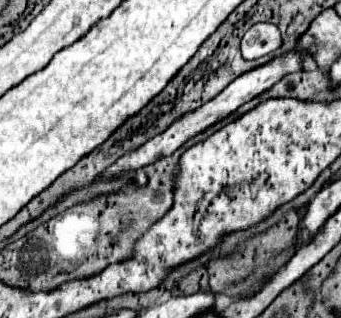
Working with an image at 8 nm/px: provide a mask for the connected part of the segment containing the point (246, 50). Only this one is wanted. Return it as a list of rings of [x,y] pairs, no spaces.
[[[271,23],[253,25],[241,39],[241,55],[247,61],[269,55],[281,47],[281,33]]]

